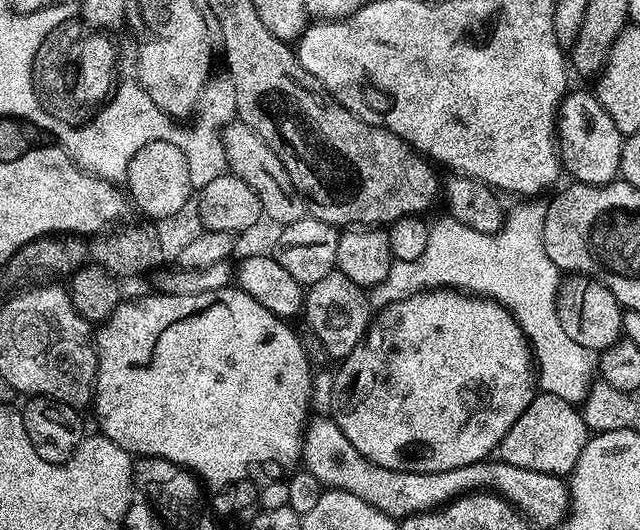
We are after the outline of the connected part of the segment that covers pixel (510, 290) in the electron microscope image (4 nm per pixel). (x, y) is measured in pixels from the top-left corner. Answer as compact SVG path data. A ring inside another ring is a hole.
M525 200L522 206L517 206L512 211L506 213L505 220L501 224L501 229L496 234L484 234L483 232L475 232L471 228L467 228L463 224L459 224L455 219L442 216L436 223L430 225L429 235L427 236L427 249L419 256L419 260L394 260L391 264L391 272L387 272L387 276L383 280L379 280L379 284L375 284L368 291L370 307L389 306L392 304L400 304L403 300L407 300L413 294L420 294L422 290L434 290L436 288L458 288L463 292L470 292L478 296L486 296L496 300L501 306L507 307L513 314L513 319L521 325L521 330L528 338L530 347L535 351L535 366L539 371L539 386L546 394L554 394L563 400L574 404L584 403L585 398L589 395L589 389L593 387L595 381L595 358L590 351L583 348L583 344L575 344L575 340L571 340L571 336L567 336L567 332L563 332L563 324L559 324L559 316L557 315L557 287L559 285L559 271L555 263L551 260L551 256L547 256L547 248L543 248L543 220L545 219L546 203L541 200Z

